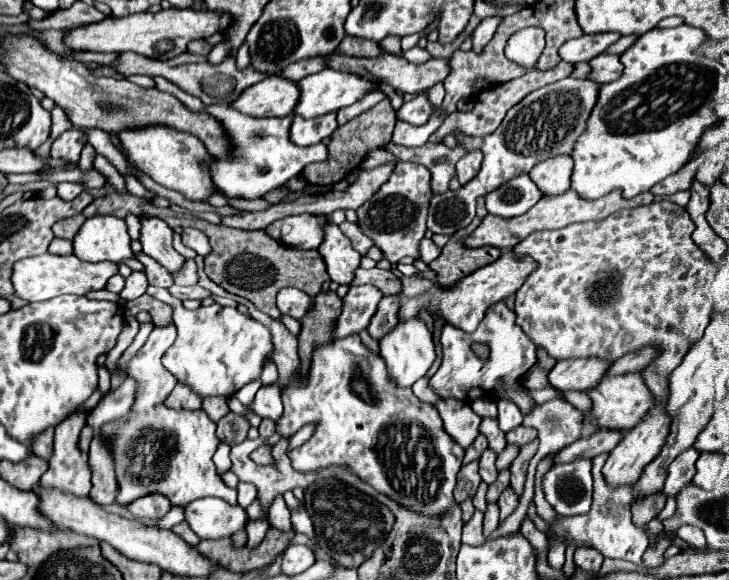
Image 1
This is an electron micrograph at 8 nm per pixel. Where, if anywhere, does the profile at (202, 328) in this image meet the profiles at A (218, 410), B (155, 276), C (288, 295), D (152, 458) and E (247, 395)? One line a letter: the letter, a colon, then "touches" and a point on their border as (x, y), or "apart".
A: touches (215, 396)
B: touches (158, 286)
C: apart
D: touches (165, 352)
E: touches (246, 384)

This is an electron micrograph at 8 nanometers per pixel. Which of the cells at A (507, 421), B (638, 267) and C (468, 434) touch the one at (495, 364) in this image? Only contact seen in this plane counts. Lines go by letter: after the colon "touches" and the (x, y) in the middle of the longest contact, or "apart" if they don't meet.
A: touches (514, 404)
B: touches (523, 330)
C: touches (455, 399)

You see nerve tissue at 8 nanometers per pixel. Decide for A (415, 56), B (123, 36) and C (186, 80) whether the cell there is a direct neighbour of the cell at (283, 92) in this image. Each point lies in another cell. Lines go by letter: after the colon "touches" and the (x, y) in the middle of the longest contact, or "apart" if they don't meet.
A: apart
B: apart
C: touches (247, 88)

